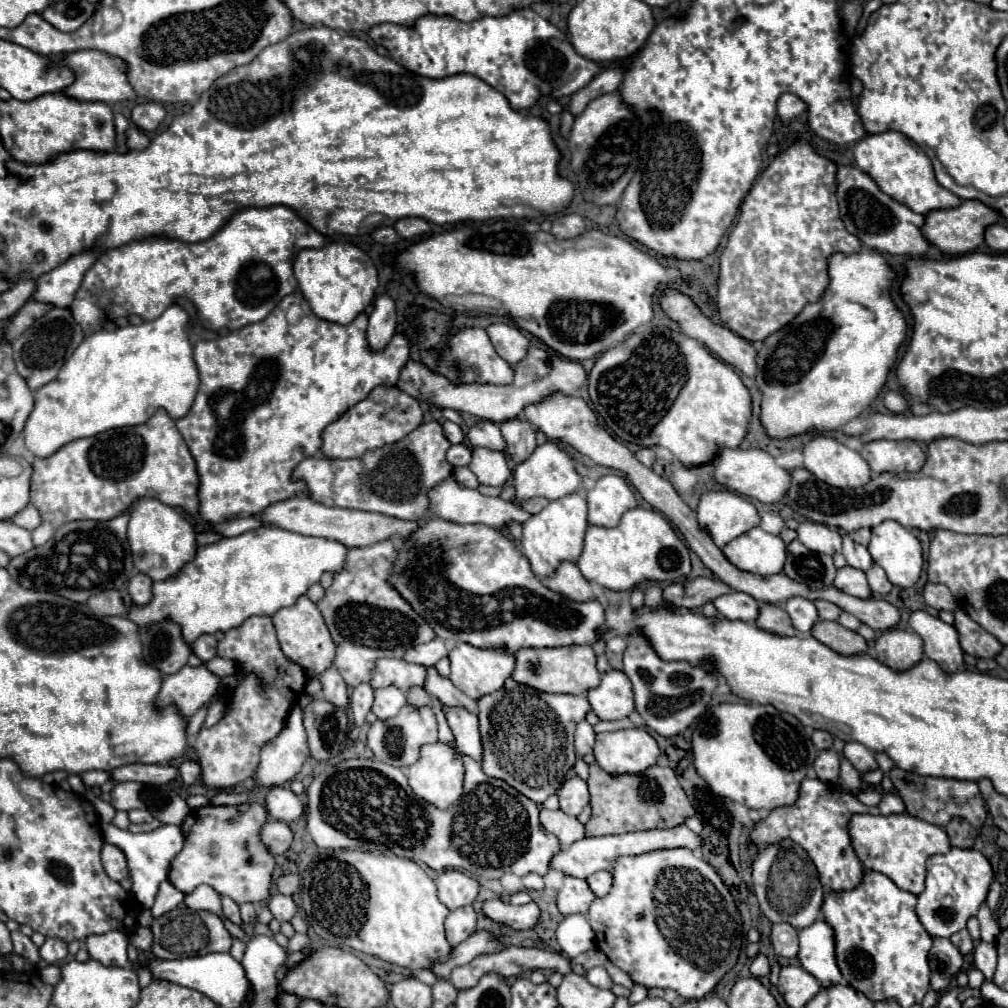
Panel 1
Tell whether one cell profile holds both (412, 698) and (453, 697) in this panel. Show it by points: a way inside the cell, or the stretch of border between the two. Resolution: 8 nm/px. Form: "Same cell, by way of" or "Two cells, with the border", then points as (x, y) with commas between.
Two cells, with the border (423, 686), (423, 689), (427, 691), (427, 693), (431, 695), (431, 697), (434, 697), (434, 700)

